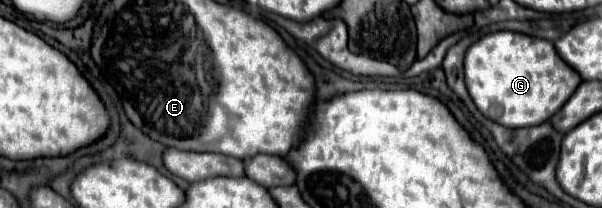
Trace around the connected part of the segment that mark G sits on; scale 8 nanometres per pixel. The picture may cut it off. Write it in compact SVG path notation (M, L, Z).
M497 31L481 37L465 55L465 83L477 109L505 127L525 127L549 121L581 83L581 75L569 67L547 39L515 31Z

